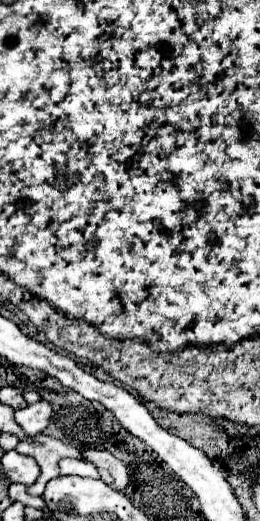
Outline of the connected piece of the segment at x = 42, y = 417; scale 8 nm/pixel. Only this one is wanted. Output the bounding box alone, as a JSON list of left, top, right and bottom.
[16,399,52,437]

